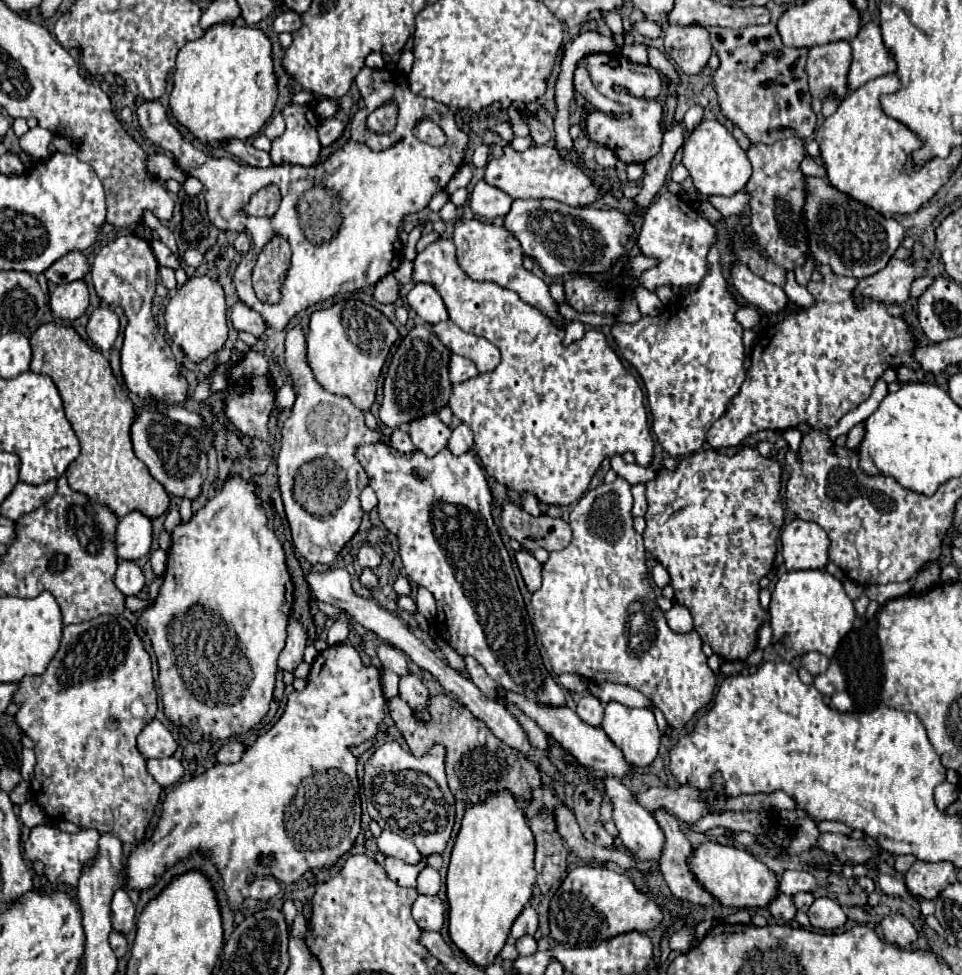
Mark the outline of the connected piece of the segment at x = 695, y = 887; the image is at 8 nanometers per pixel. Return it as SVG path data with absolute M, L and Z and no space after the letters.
M654 809L652 815L666 837L664 853L660 855L658 865L660 865L660 873L664 875L672 895L676 899L690 901L694 905L704 905L704 907L712 905L716 899L698 885L698 881L688 869L686 859L692 853L692 845L686 839L686 835L680 831L676 817L666 813L664 809Z

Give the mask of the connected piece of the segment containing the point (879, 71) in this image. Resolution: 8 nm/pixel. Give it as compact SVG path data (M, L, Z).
M866 23L860 27L858 35L850 41L852 45L852 67L848 73L850 91L862 87L870 79L882 77L896 71L896 61L888 53L880 27L876 23Z

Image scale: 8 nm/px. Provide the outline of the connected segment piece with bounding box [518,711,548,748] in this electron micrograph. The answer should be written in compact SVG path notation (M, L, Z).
M520 711L522 715L522 721L518 721L526 732L526 735L530 743L537 748L547 748L547 735L536 725L536 723L528 718L523 712Z

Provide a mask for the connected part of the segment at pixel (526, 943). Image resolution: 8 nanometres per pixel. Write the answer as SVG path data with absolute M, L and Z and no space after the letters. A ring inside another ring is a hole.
M520 937L516 941L516 951L520 957L526 957L526 955L534 955L538 951L538 945L536 945L536 939L534 937Z

